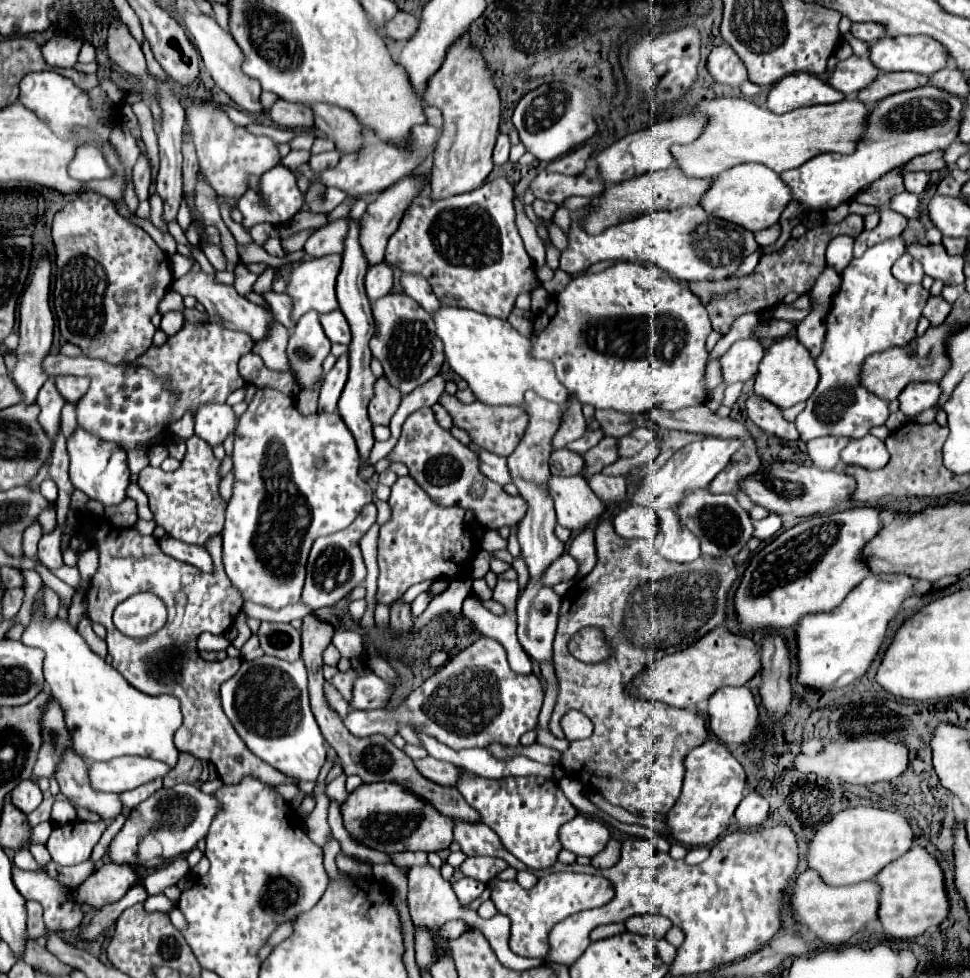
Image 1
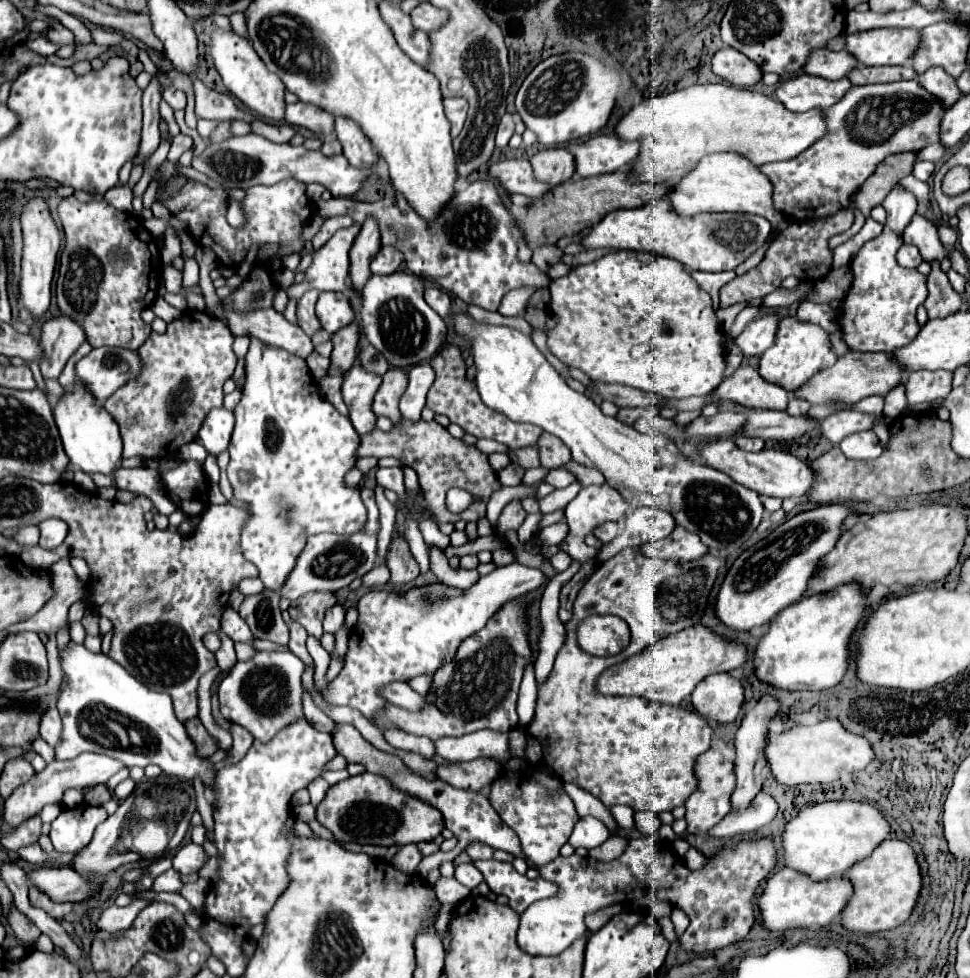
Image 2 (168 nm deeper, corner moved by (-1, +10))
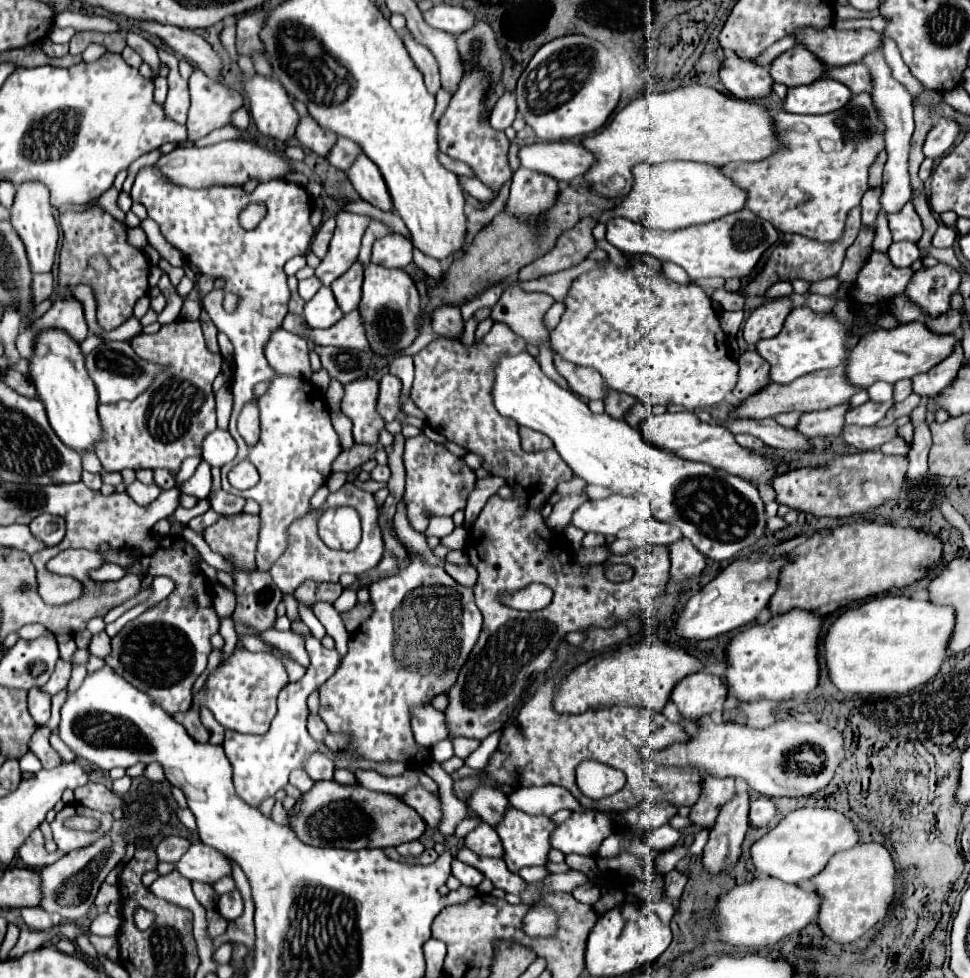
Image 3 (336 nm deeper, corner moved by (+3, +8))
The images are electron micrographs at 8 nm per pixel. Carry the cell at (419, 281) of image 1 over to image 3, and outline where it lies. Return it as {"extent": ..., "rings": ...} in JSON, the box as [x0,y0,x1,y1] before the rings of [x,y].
{"extent":[431,305,463,337],"rings":[[[439,305],[431,313],[431,327],[435,333],[441,333],[445,337],[453,337],[463,329],[463,319],[459,313],[459,307],[451,305]]]}

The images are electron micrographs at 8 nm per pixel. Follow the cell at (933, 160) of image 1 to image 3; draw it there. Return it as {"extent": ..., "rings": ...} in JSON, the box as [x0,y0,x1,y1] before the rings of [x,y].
{"extent":[869,151,887,189],"rings":[[[881,151],[881,155],[877,155],[873,167],[869,169],[869,189],[877,189],[881,185],[881,177],[883,177],[883,165],[887,161],[887,155]]]}

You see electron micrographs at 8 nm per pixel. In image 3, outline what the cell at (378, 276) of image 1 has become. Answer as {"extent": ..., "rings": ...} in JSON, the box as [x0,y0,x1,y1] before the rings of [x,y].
{"extent":[371,233,413,269],"rings":[[[391,233],[389,237],[383,237],[373,245],[371,263],[389,267],[389,269],[393,269],[393,267],[403,269],[413,259],[411,251],[413,251],[413,245],[405,237],[401,237],[399,233]]]}

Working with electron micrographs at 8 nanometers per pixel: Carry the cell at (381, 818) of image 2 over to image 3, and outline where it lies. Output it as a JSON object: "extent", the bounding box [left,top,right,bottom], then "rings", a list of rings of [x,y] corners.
{"extent":[289,781,425,849],"rings":[[[317,781],[309,793],[297,801],[289,823],[297,837],[313,847],[341,847],[341,849],[385,849],[419,839],[425,833],[425,821],[417,811],[405,807],[399,797],[365,789],[361,785],[345,787],[335,781]]]}

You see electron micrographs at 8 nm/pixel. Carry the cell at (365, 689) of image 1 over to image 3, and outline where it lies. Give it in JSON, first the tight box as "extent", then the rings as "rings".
{"extent":[411,705,447,747],"rings":[[[433,705],[413,707],[411,711],[411,729],[417,745],[431,747],[441,739],[447,739],[445,735],[445,715],[437,711]]]}

